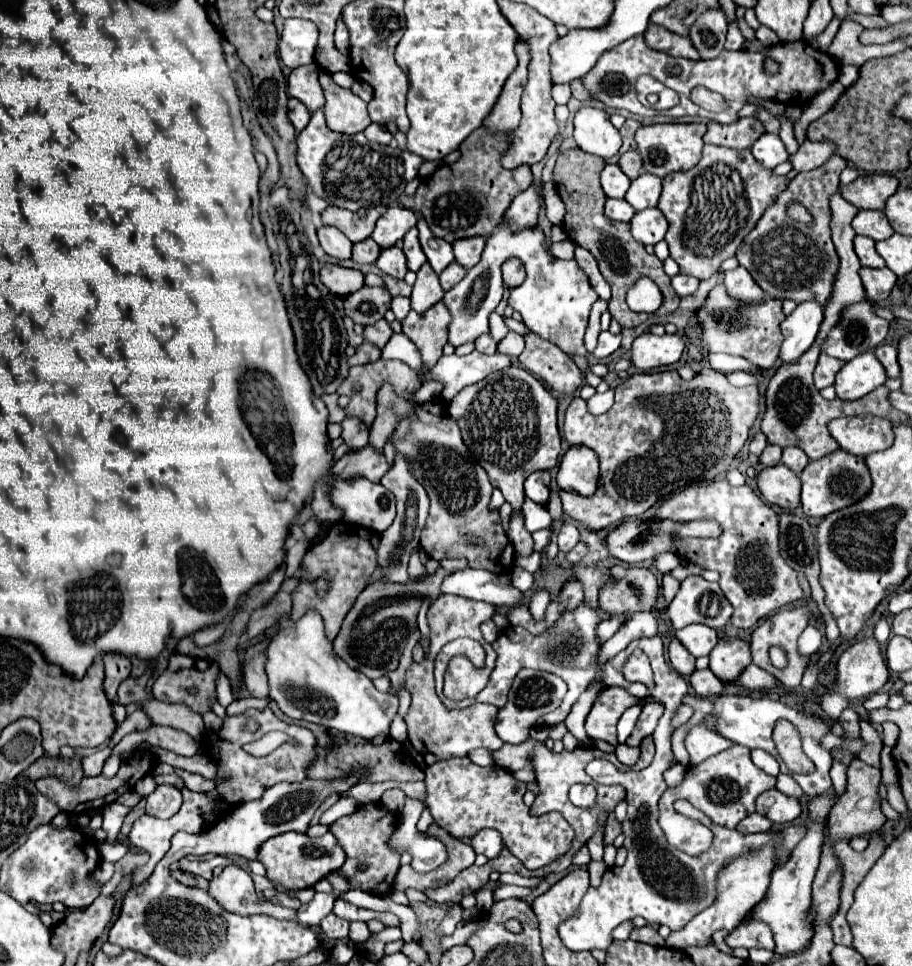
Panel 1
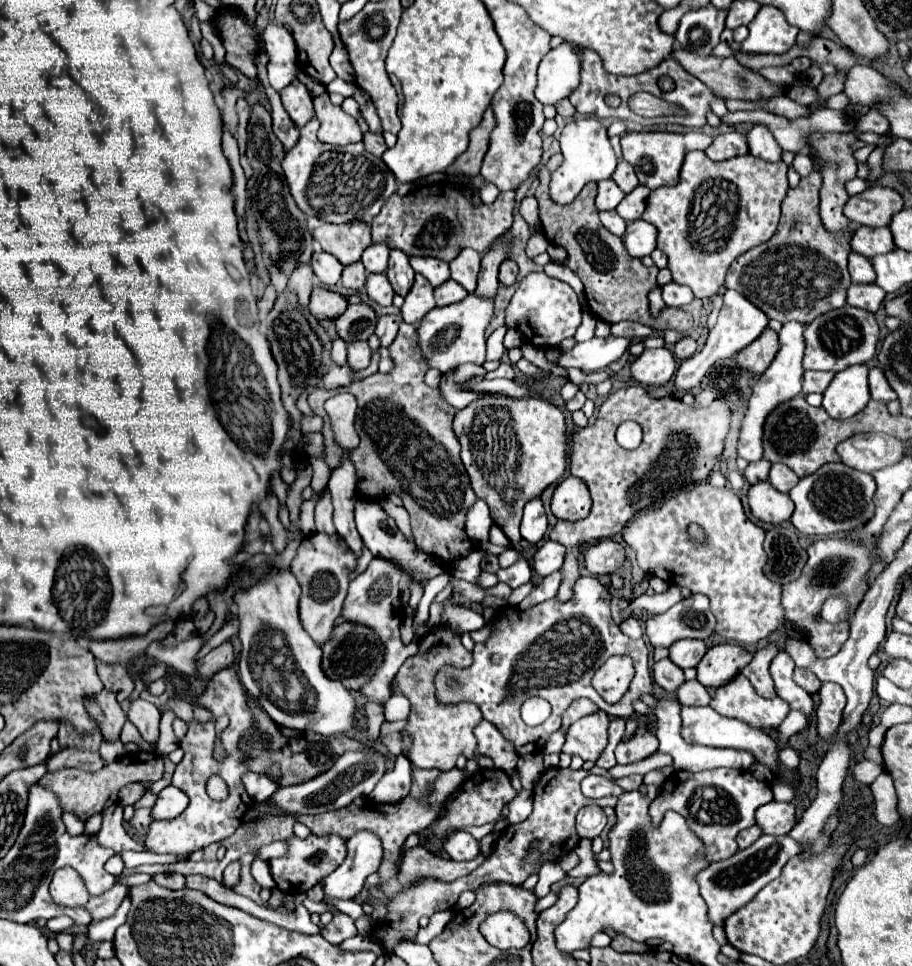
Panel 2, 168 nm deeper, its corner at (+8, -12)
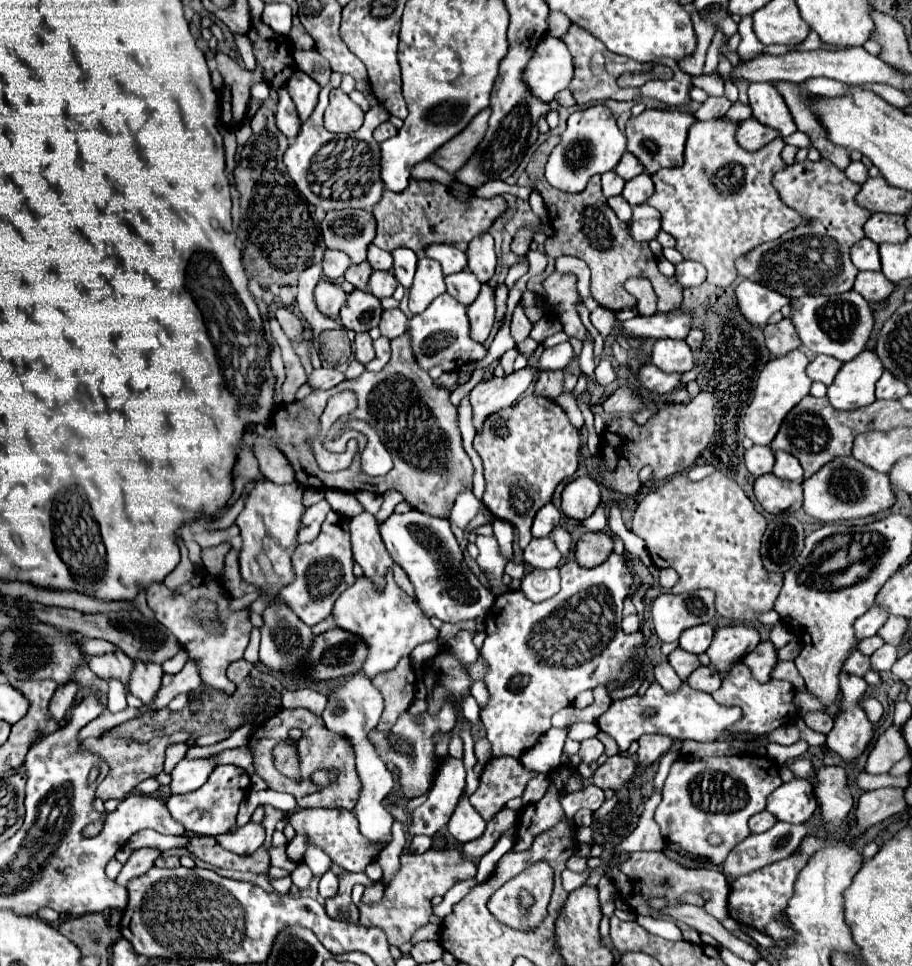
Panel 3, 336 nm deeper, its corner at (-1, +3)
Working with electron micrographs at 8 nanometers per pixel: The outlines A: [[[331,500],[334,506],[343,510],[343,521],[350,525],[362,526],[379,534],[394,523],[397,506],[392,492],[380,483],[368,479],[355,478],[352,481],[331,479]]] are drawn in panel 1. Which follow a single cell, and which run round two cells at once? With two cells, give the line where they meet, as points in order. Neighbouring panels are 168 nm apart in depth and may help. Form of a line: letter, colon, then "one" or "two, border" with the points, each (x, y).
A: one

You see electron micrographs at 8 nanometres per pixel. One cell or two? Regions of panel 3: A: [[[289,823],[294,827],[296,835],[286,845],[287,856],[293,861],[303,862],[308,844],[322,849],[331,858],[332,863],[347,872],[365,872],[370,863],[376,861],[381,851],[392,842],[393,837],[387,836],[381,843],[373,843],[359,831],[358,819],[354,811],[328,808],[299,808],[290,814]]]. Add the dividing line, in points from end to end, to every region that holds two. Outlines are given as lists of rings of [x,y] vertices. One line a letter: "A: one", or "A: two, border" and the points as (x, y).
A: one

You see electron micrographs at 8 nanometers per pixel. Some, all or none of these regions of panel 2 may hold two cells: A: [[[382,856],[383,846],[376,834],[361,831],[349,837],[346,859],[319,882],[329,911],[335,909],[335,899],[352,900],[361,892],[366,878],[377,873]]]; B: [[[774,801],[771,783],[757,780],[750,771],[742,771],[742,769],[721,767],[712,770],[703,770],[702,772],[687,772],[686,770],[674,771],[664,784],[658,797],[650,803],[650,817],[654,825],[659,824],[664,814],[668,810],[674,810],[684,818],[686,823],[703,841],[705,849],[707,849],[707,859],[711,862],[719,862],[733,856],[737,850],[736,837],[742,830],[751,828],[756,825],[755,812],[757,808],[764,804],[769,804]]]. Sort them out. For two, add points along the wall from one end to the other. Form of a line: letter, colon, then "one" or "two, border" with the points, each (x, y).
A: one
B: one

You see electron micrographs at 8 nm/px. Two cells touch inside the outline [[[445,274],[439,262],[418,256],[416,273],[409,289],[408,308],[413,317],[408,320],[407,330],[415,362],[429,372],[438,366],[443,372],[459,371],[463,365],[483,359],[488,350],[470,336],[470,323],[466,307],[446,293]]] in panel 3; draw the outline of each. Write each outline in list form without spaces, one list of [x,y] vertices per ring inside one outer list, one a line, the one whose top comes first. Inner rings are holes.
[[[424,254],[418,256],[408,297],[408,308],[412,315],[423,313],[435,298],[446,292],[445,277],[439,262]]]
[[[446,292],[435,298],[423,313],[413,315],[407,330],[415,362],[427,372],[436,366],[443,372],[459,371],[463,365],[475,363],[488,354],[482,343],[471,339],[466,307]]]

